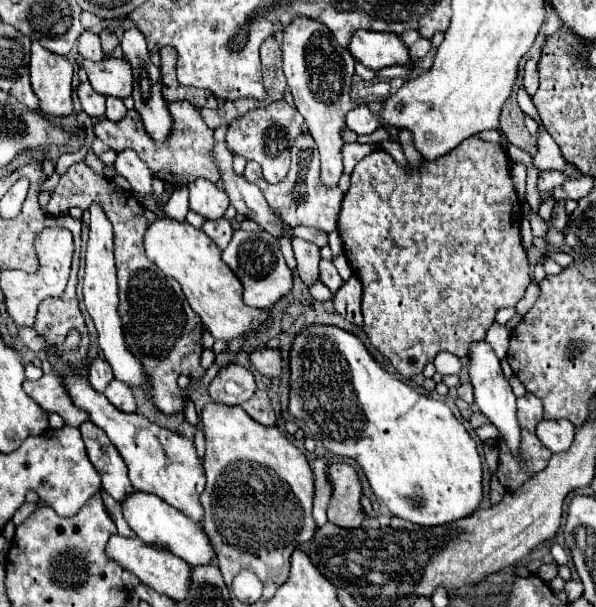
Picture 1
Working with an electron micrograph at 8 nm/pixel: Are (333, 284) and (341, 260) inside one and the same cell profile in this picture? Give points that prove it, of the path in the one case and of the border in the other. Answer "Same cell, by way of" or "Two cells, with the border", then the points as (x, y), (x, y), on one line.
Two cells, with the border (332, 259), (344, 283)

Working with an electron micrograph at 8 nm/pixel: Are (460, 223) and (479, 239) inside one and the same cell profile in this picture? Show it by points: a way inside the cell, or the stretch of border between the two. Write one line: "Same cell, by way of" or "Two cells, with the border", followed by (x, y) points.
Same cell, by way of (467, 233)

